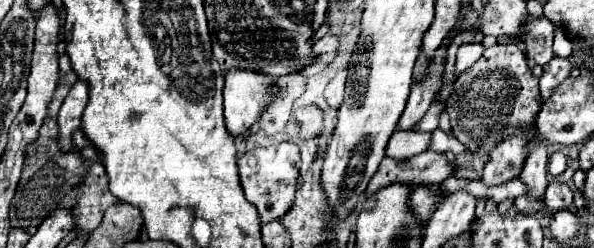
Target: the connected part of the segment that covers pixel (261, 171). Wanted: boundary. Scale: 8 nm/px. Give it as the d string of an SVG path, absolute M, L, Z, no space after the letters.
M280 143L266 149L252 149L238 157L238 171L246 199L258 209L262 223L278 221L296 201L294 193L300 177L300 147L296 143Z

